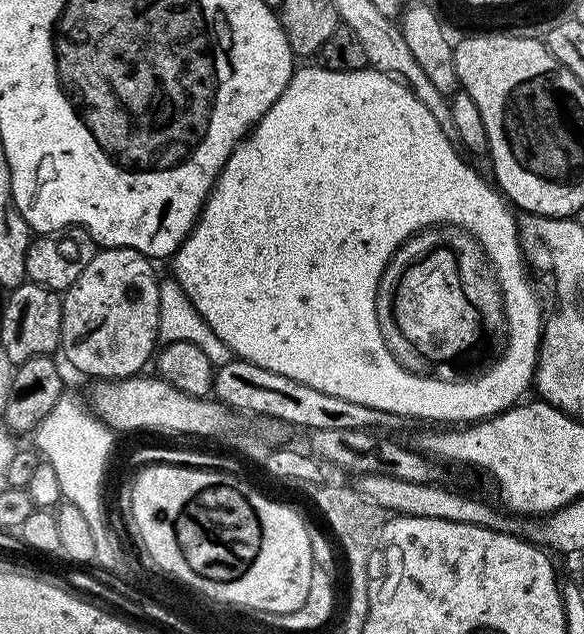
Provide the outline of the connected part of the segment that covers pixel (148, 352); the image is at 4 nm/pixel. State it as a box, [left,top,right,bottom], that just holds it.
[60,246,159,380]

